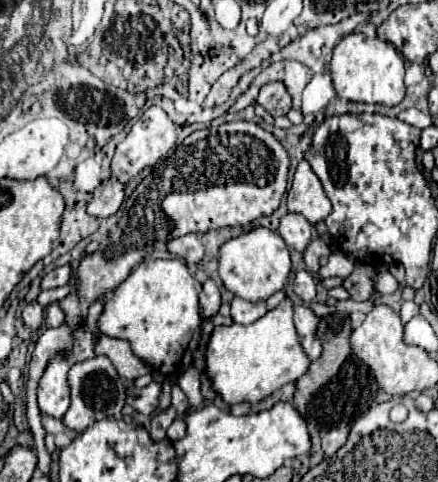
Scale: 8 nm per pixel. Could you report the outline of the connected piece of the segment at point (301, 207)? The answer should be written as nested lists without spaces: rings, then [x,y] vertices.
[[[301,160],[301,164],[297,166],[287,196],[287,206],[289,212],[303,214],[313,226],[331,214],[331,202],[327,200],[325,190],[307,160]]]

